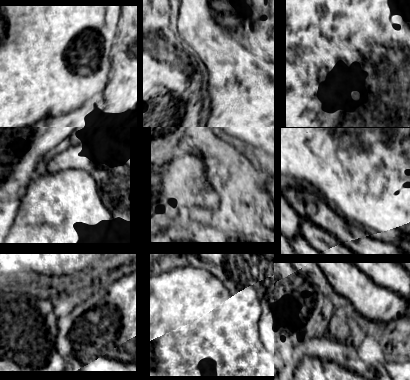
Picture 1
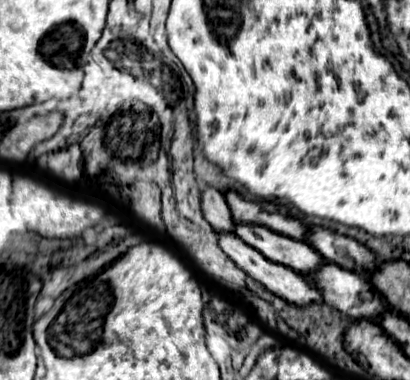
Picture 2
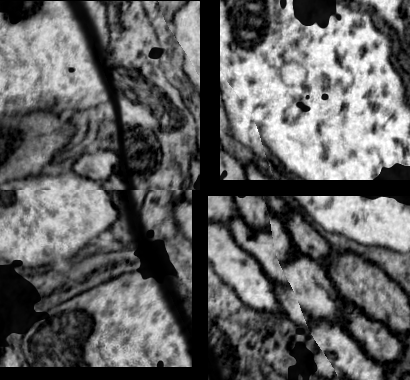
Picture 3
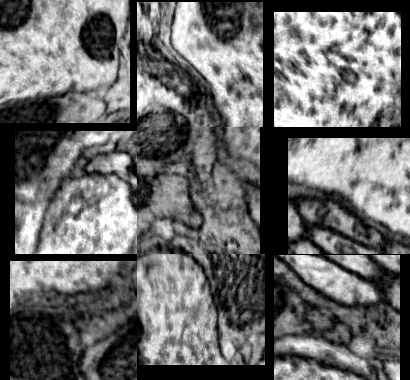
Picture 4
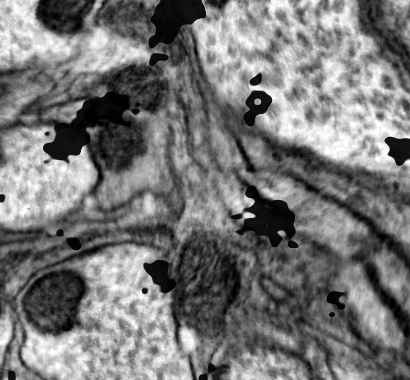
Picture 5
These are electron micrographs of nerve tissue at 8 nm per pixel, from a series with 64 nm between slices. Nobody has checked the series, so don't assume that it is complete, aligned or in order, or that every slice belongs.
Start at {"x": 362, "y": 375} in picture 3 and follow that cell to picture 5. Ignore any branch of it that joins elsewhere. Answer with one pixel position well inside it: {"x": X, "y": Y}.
{"x": 356, "y": 292}

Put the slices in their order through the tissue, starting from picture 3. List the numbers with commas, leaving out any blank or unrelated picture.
3, 5, 2, 4, 1

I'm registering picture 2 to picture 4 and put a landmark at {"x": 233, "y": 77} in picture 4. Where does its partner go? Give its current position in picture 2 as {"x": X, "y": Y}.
{"x": 219, "y": 82}

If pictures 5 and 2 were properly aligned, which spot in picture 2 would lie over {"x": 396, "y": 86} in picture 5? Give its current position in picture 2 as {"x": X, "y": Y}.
{"x": 401, "y": 117}

